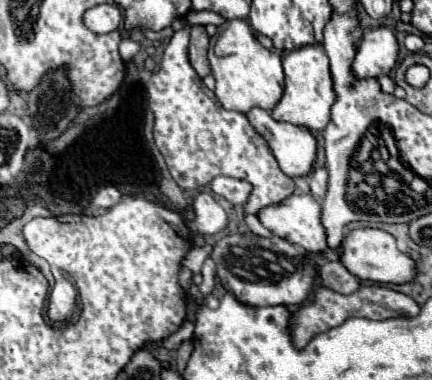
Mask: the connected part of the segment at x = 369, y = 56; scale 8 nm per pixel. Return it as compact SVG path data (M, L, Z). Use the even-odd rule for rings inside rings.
M381 26L367 30L357 48L357 56L353 60L353 70L359 78L379 78L381 74L389 74L399 56L399 44L395 34Z

